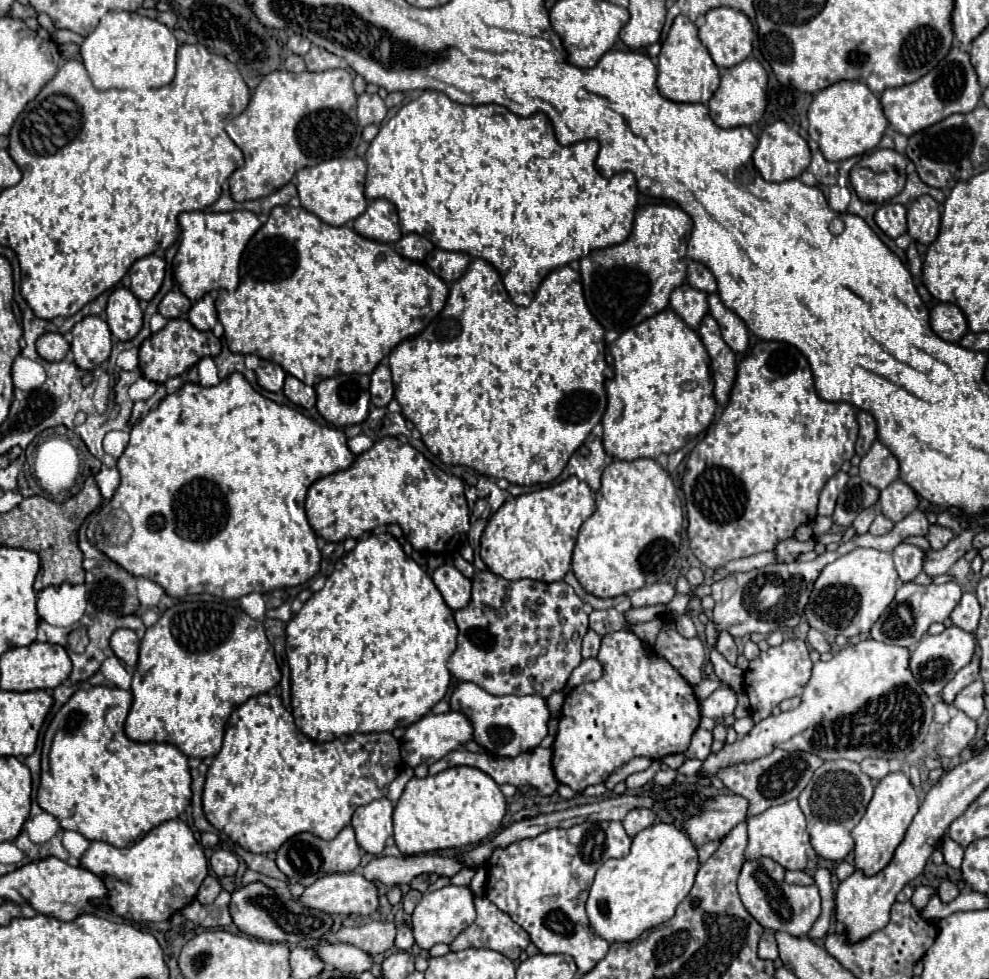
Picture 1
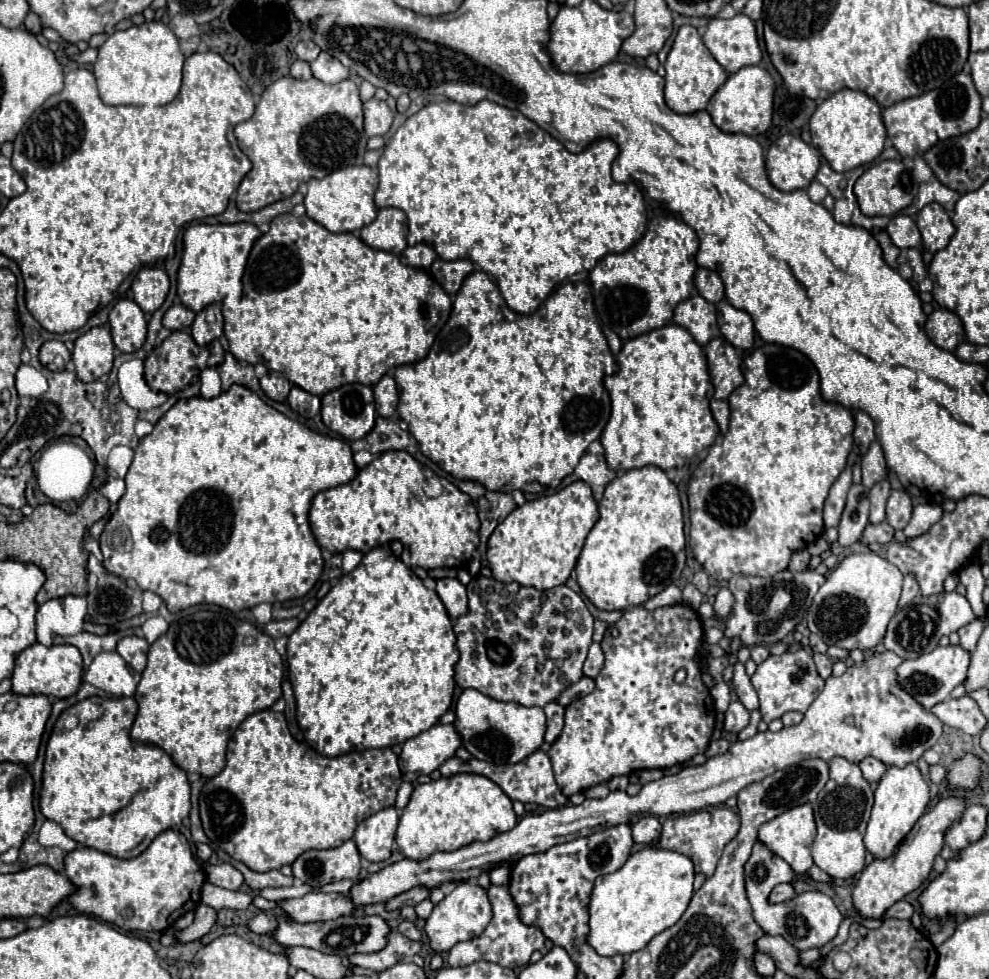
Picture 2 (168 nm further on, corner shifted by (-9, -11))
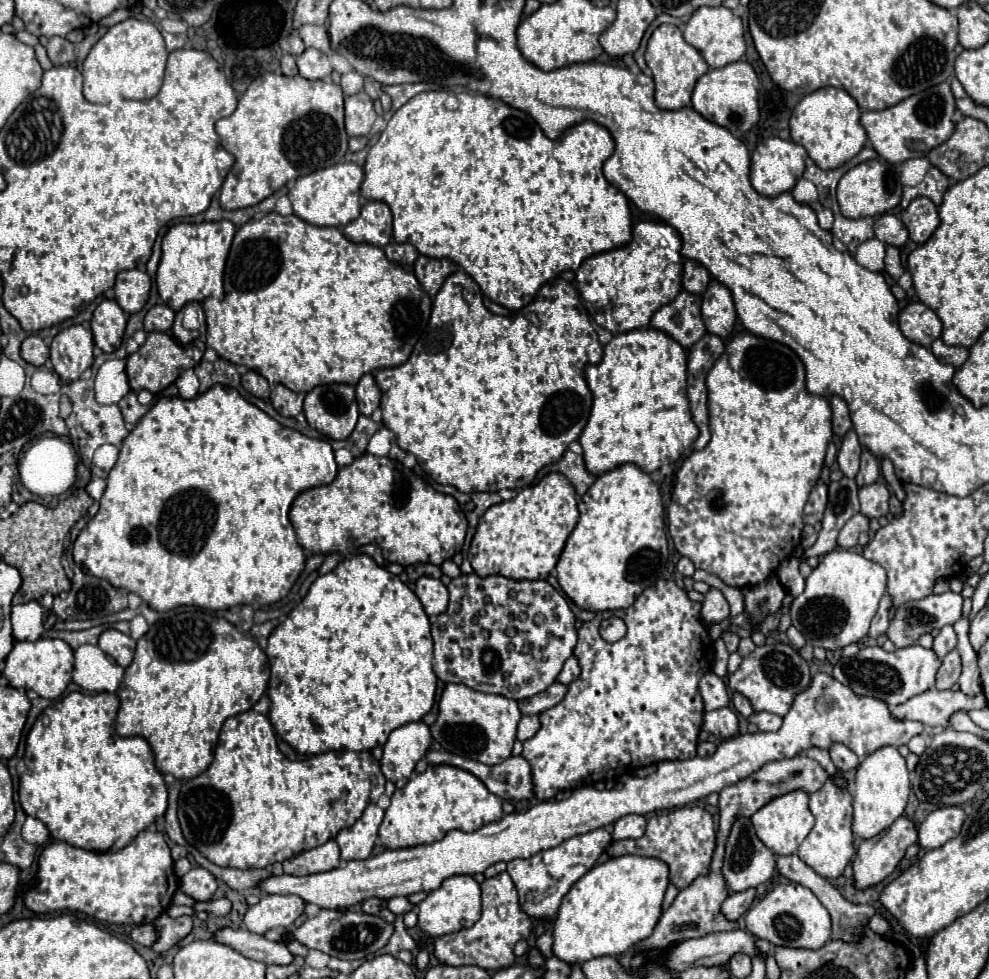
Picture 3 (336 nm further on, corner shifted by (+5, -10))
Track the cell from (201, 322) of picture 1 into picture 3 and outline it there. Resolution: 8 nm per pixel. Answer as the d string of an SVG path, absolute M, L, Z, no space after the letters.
M176 312L176 320L174 320L174 326L172 326L172 334L174 334L174 338L180 342L180 344L190 344L192 340L196 340L198 336L200 336L200 332L198 330L186 330L184 326L182 326L182 312Z

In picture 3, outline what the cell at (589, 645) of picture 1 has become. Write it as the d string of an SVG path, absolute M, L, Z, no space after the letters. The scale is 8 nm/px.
M572 656L572 658L566 660L562 672L558 674L558 682L562 682L562 684L570 684L570 682L576 680L578 676L580 676L580 664L578 664L578 658Z

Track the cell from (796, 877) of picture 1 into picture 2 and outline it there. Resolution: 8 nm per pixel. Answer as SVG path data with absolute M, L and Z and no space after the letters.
M784 883L784 885L776 885L768 897L770 903L784 903L784 901L790 901L794 899L794 887L790 883Z

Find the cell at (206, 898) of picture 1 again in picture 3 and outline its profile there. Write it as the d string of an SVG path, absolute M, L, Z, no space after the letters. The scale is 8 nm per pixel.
M164 914L154 924L160 930L160 940L152 946L152 950L164 952L164 950L172 948L176 942L180 942L184 936L190 934L190 930L192 930L192 916L170 918L168 914Z

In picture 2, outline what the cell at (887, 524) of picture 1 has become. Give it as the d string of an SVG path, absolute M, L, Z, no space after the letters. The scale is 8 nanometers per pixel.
M882 521L878 525L868 523L864 533L862 533L862 537L860 537L860 543L862 545L870 545L870 543L882 543L882 545L886 545L892 539L894 539L894 529L886 521Z

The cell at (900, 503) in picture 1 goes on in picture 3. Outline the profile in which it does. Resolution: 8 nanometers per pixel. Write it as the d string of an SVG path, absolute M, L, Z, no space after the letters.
M876 482L870 486L864 486L860 490L860 506L862 506L862 514L868 518L886 518L890 514L888 510L888 500L890 500L890 490L886 488L886 484Z

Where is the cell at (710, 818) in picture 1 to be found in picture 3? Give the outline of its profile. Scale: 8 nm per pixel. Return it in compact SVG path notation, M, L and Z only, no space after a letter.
M684 806L672 812L654 814L648 818L646 834L640 840L618 840L608 846L610 856L622 854L638 854L638 856L652 856L660 858L670 868L670 882L676 884L680 890L692 884L700 874L708 872L712 852L716 846L716 830L712 816L698 808L698 806Z

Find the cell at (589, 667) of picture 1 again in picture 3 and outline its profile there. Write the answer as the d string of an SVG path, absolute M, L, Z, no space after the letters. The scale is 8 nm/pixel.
M554 682L552 686L548 686L544 692L528 698L528 700L520 700L518 706L524 714L540 714L552 706L556 706L568 692L568 686L566 684L560 684L560 682Z

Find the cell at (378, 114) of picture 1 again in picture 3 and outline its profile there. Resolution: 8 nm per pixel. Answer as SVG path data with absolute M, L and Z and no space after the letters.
M358 92L346 98L346 132L348 136L368 136L376 112L372 108L372 98L366 92Z

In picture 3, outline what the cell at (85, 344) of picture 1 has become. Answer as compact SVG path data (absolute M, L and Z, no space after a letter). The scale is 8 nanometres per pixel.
M70 326L52 340L50 360L60 378L72 382L94 362L94 338L84 326Z

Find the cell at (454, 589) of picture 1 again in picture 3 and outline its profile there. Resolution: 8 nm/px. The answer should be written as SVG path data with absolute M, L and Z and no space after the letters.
M422 576L414 584L414 592L420 598L420 602L424 604L424 610L430 618L436 618L436 616L446 612L446 608L448 608L448 590L440 580Z

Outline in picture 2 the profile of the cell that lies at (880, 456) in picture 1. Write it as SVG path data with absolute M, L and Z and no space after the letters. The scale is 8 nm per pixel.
M878 441L870 443L870 449L862 457L860 467L862 467L862 485L868 489L886 477L886 461L884 461L884 453Z

